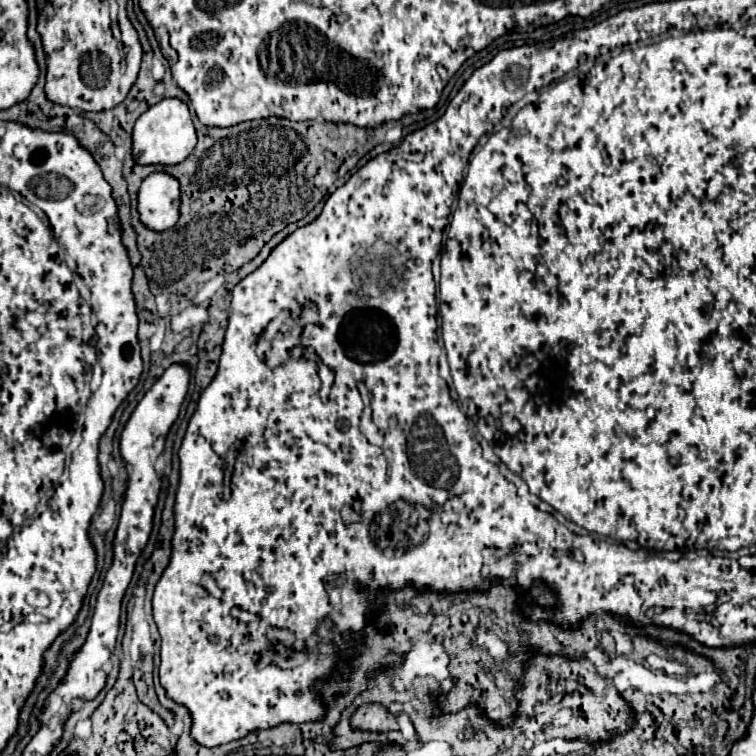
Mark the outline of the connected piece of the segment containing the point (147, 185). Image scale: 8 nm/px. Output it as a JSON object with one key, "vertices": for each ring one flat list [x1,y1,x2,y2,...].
{"vertices":[[164,171,148,175,140,185,138,211,140,221,154,231,166,231,174,227,180,211,178,179]]}

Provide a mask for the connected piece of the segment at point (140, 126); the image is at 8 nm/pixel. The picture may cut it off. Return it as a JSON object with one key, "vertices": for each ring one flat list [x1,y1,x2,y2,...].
{"vertices":[[168,97,152,105,146,113,138,117,134,125,132,141,134,141,134,159,142,165,146,163,174,165,184,161,196,145,196,129,194,129,188,105,176,97]]}

